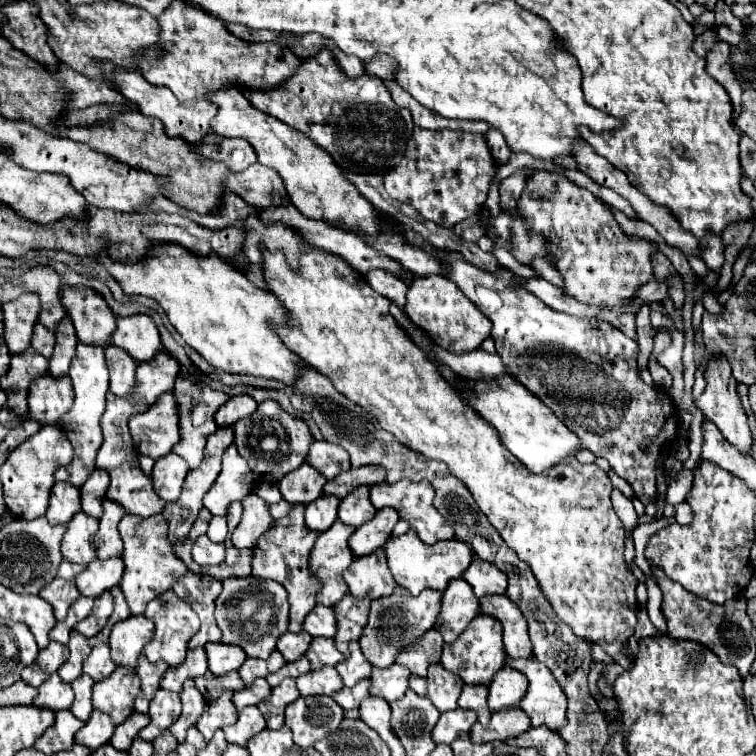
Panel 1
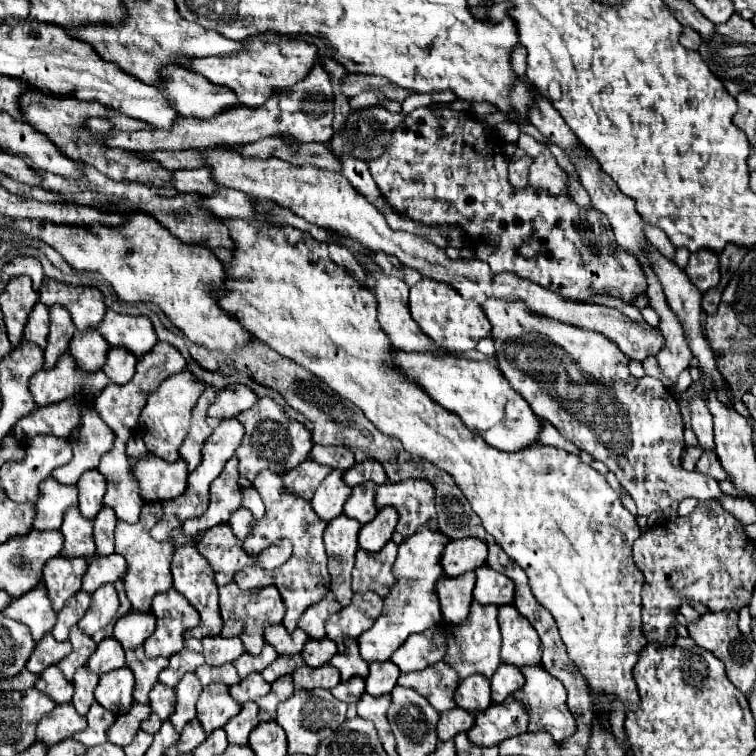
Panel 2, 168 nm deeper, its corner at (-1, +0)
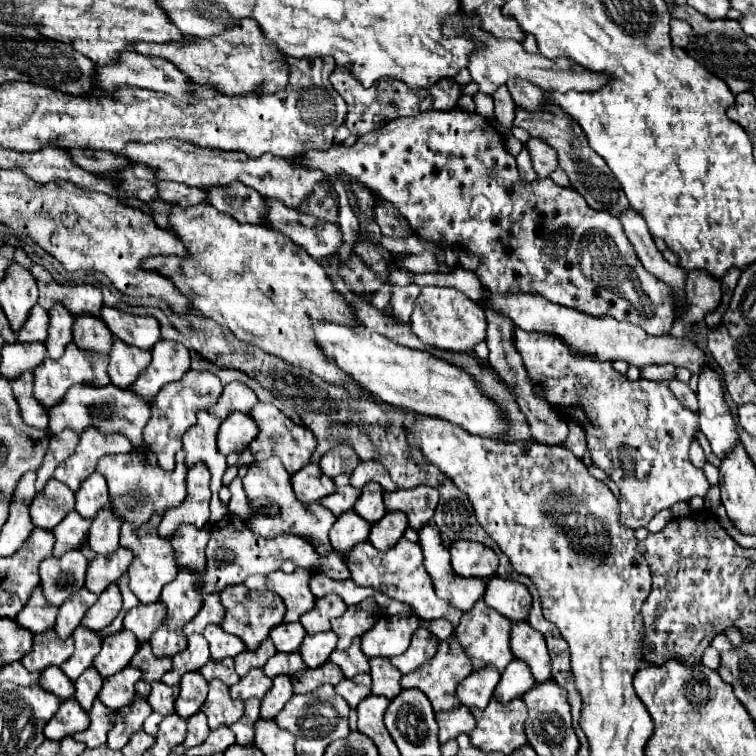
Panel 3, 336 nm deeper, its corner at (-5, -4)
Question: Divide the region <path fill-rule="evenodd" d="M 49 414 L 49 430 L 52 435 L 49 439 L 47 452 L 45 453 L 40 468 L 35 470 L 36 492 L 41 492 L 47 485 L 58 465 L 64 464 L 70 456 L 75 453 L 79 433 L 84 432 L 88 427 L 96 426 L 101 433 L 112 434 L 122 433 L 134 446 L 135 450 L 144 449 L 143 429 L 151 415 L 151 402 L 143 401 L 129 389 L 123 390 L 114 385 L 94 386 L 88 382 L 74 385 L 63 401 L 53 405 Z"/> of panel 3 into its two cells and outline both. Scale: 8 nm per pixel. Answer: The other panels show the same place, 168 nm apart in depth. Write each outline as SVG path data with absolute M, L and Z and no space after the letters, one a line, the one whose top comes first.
M88 382L74 385L63 401L53 405L49 414L49 430L51 435L59 435L64 430L71 429L77 434L88 427L96 426L101 433L122 433L134 446L135 450L144 449L143 429L151 415L151 402L143 401L129 389L123 390L114 385L94 386Z
M67 429L59 433L59 435L50 437L43 462L41 462L40 468L35 470L37 476L35 479L36 492L43 491L49 479L53 478L53 473L58 468L58 465L64 464L64 461L75 453L78 436L79 434L76 432Z

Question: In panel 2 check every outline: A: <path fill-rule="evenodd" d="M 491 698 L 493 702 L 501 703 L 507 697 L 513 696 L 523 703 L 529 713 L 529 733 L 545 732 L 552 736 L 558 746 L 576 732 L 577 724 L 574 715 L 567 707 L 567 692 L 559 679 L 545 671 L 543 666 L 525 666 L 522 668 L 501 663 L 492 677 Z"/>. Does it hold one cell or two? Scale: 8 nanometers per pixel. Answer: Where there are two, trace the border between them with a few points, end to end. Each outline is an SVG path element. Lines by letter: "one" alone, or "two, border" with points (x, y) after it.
A: two, border (521, 668), (520, 671), (524, 681), (513, 695)

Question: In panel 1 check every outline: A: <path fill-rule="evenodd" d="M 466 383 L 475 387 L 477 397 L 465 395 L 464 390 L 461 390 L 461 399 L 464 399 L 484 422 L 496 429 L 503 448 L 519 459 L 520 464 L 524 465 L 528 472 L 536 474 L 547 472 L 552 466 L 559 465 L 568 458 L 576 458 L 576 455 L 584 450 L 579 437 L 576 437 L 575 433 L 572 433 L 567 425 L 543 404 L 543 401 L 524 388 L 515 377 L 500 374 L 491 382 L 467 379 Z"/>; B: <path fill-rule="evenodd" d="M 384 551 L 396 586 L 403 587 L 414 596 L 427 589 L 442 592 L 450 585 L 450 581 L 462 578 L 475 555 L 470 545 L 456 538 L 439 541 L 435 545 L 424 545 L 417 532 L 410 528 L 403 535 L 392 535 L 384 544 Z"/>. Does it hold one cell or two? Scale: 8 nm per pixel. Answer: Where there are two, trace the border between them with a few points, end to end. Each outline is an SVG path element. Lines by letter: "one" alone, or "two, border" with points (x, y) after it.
A: one
B: one

